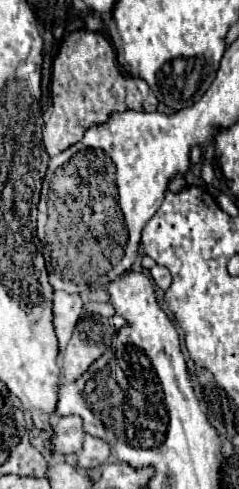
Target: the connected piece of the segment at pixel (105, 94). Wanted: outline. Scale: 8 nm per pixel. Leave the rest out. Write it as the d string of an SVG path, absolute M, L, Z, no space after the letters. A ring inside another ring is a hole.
M76 30L64 40L52 64L52 114L44 130L46 152L56 156L74 142L80 142L88 126L104 122L112 112L154 112L156 106L158 100L144 80L120 72L114 48L104 34Z

